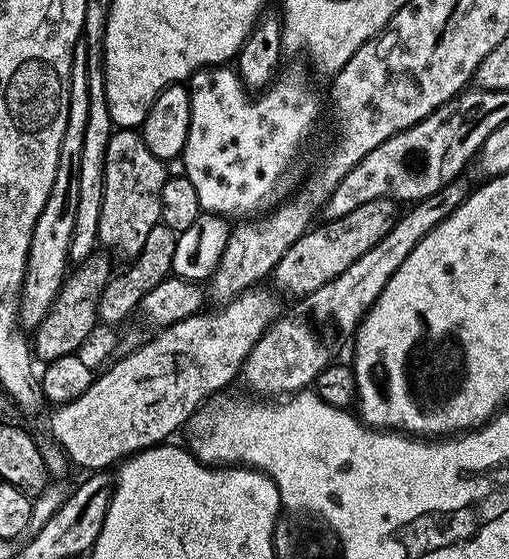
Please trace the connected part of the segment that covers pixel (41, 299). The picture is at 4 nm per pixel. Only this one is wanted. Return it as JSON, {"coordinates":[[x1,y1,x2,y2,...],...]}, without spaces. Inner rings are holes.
{"coordinates":[[78,42,71,62,69,113,67,130,63,130,63,142,59,146,59,166,55,170,55,182,51,182,51,194,47,194,47,206,43,206,43,214,39,214,35,222,27,254,27,266,21,287,21,305,17,311,20,327,25,330,36,330,43,318,47,318,59,290,65,285,67,269,71,264,69,247,71,234,75,230,75,213,79,207,79,165,83,159,83,134,87,131,88,105,87,46]]}

